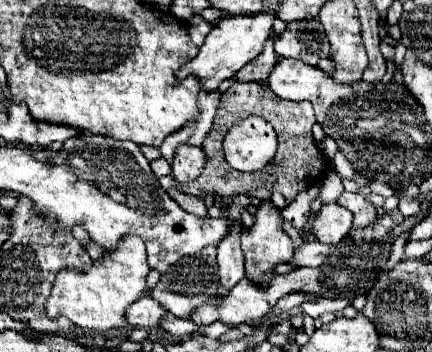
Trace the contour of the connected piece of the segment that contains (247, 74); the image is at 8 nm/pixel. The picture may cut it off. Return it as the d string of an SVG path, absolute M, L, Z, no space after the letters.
M268 39L260 57L256 57L248 65L244 65L244 69L240 69L240 73L234 79L240 83L248 83L248 81L260 81L262 83L270 75L270 71L274 69L276 61L278 61L278 57L274 51L274 41Z

